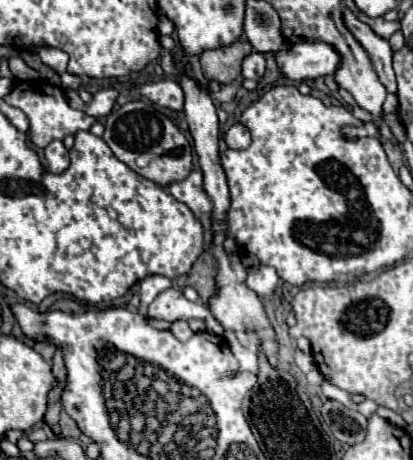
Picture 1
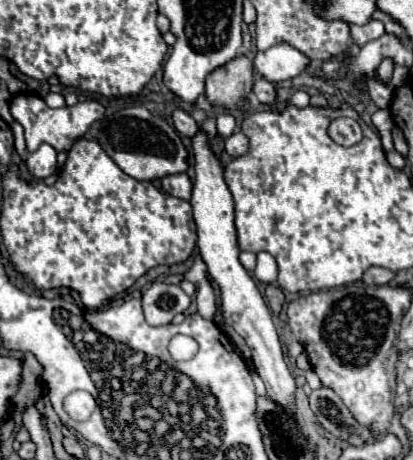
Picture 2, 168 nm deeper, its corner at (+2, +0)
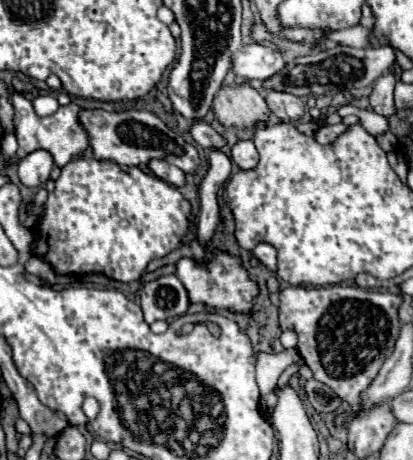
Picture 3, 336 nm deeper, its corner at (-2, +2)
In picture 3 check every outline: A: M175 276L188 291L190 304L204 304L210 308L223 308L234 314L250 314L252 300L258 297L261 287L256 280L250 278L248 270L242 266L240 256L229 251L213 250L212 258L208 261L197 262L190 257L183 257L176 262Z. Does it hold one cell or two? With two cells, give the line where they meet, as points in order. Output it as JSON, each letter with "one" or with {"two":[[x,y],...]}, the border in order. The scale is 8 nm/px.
{"A":"one"}

